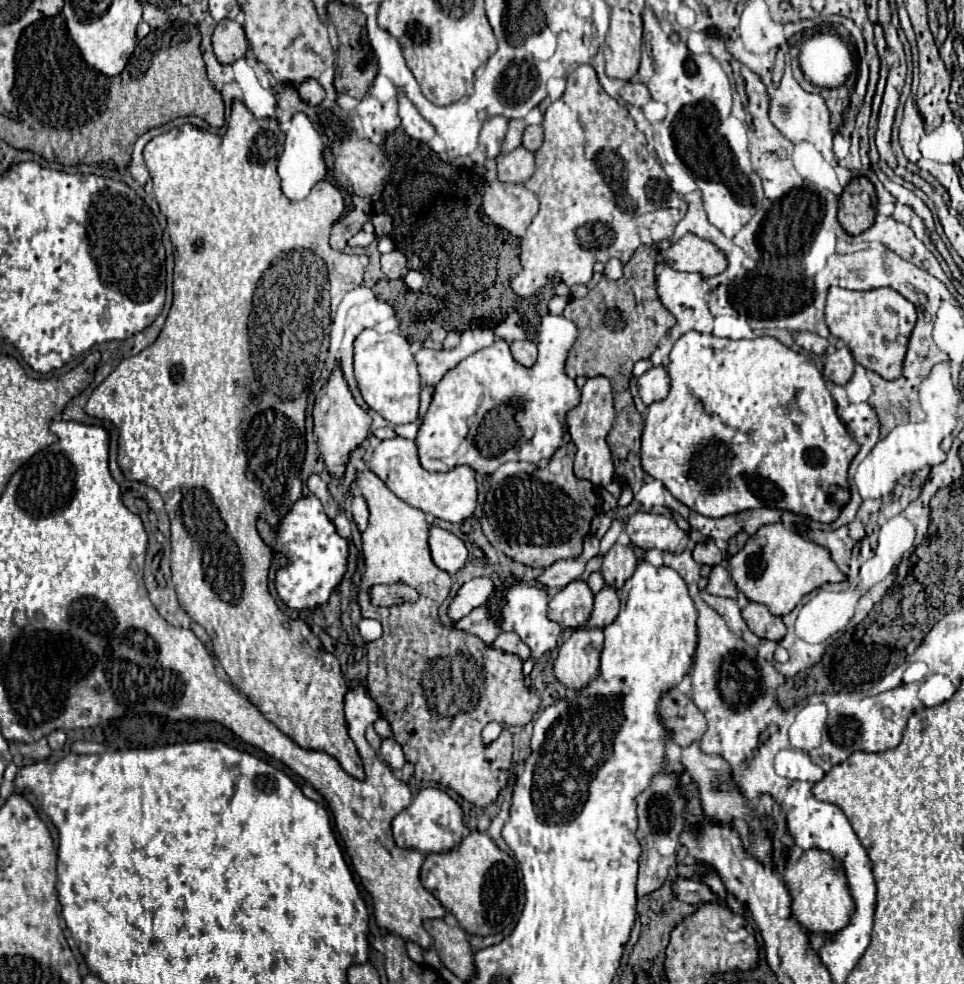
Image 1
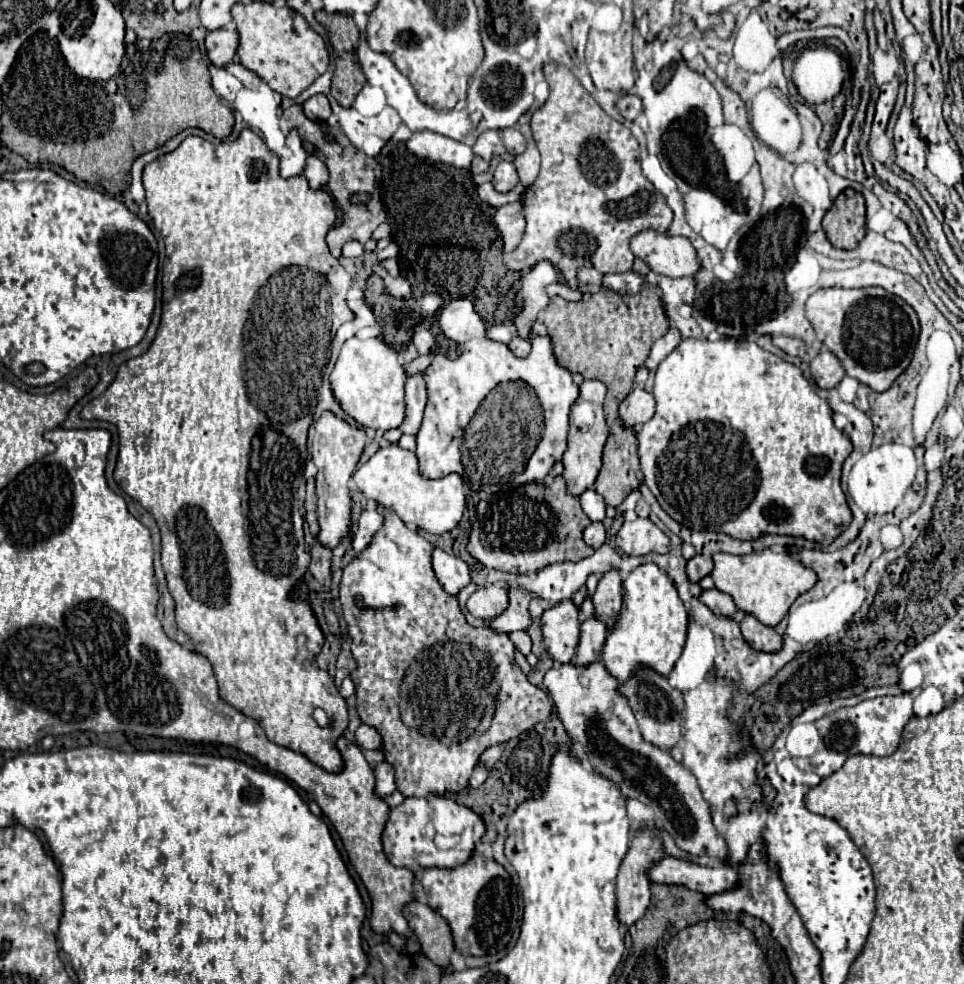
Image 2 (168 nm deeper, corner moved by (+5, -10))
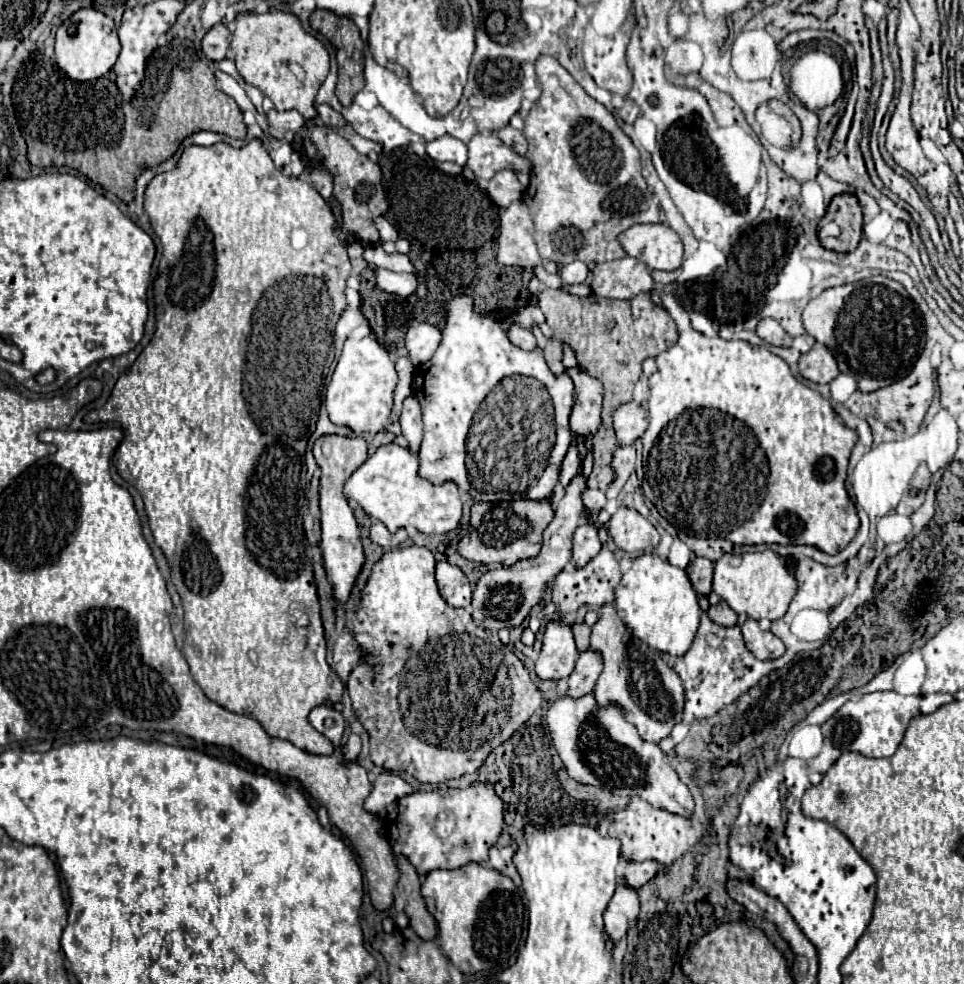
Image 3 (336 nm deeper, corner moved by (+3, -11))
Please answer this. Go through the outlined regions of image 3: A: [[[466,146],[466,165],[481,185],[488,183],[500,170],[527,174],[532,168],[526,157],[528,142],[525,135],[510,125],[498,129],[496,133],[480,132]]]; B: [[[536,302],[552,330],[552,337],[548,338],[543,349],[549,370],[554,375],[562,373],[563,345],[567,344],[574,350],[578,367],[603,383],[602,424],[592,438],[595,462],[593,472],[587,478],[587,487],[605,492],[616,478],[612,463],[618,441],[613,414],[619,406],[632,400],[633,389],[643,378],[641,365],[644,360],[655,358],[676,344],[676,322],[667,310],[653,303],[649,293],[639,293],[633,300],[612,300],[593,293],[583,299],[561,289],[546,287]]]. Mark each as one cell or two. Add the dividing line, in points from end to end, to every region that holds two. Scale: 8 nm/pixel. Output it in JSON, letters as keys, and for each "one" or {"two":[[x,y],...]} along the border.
{"A":{"two":[[496,132],[504,143],[519,155],[525,157]]},"B":"one"}

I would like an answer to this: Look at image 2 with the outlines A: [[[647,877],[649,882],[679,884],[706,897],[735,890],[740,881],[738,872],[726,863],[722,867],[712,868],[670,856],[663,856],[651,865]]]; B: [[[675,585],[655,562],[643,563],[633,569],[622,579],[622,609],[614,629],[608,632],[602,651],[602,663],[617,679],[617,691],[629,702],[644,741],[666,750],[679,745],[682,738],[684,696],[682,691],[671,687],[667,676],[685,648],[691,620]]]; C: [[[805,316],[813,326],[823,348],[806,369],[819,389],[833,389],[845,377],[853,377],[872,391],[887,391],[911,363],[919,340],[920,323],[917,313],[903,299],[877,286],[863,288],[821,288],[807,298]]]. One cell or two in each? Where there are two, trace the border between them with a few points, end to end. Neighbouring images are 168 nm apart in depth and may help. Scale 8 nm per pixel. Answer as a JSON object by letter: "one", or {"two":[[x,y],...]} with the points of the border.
{"A":"one","B":{"two":[[666,677],[654,668],[642,665],[625,680],[618,682]]},"C":{"two":[[823,347],[838,360],[846,373]]}}

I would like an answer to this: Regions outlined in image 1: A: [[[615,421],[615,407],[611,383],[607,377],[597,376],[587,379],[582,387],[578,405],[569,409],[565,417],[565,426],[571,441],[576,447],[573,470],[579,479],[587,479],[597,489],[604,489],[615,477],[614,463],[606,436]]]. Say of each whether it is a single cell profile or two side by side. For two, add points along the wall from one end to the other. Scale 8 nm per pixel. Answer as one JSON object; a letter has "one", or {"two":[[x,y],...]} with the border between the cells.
{"A":"one"}

